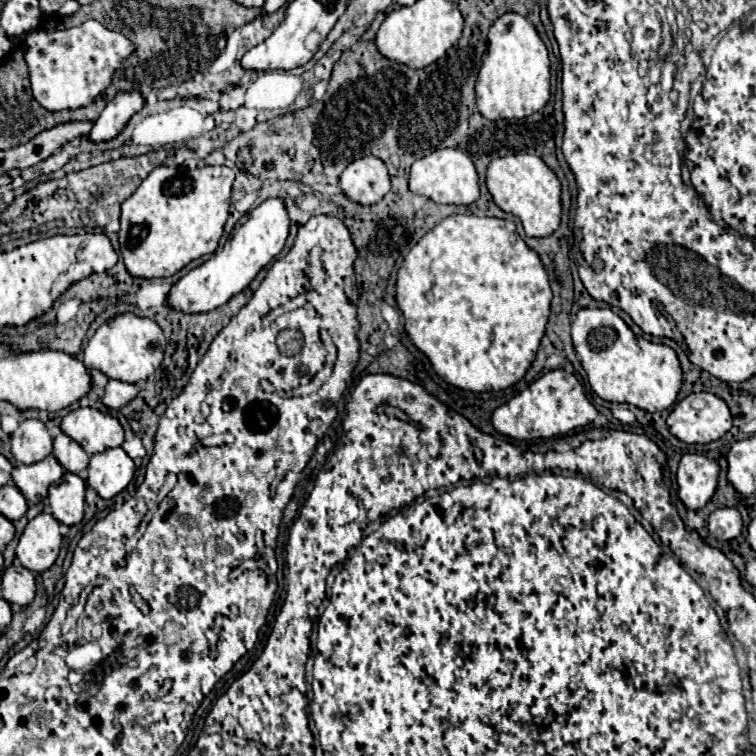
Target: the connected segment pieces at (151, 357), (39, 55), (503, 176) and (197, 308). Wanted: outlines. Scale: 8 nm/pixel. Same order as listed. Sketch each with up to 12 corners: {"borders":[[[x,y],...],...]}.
{"borders":[[[134,312],[104,322],[84,364],[108,378],[144,382],[166,338]],[[96,20],[30,30],[32,94],[52,112],[90,104],[134,50]],[[530,154],[496,158],[486,188],[526,236],[560,224],[560,182]],[[282,198],[246,212],[170,290],[182,312],[242,292],[290,234]]]}

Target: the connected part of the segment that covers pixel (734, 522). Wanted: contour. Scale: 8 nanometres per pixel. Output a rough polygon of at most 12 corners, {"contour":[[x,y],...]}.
{"contour":[[736,508],[714,510],[708,518],[712,538],[724,542],[742,532]]}

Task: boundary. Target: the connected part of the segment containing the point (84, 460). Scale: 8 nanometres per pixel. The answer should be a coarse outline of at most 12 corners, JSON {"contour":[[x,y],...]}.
{"contour":[[70,436],[54,438],[54,456],[64,470],[88,468],[90,456]]}

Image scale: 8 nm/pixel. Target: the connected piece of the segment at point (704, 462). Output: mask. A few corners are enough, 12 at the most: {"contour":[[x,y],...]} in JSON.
{"contour":[[698,454],[678,466],[678,498],[702,508],[716,492],[720,466]]}

